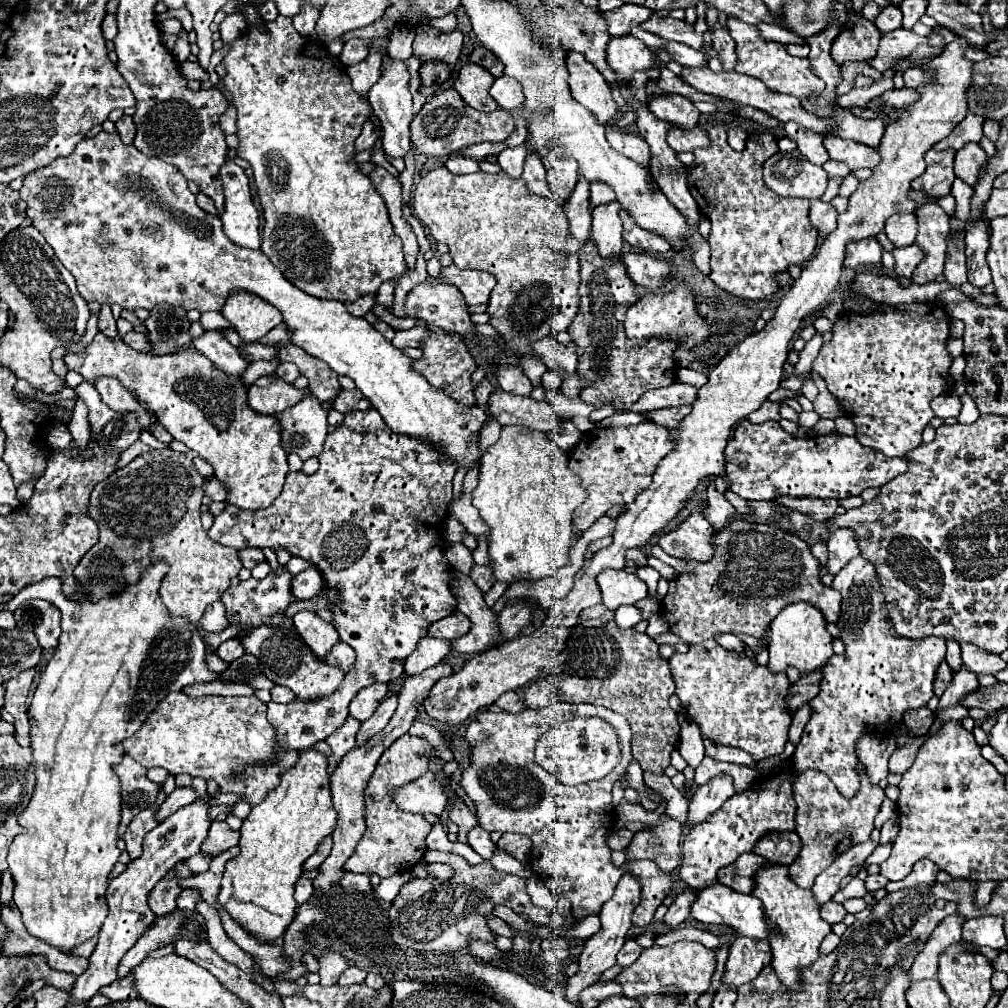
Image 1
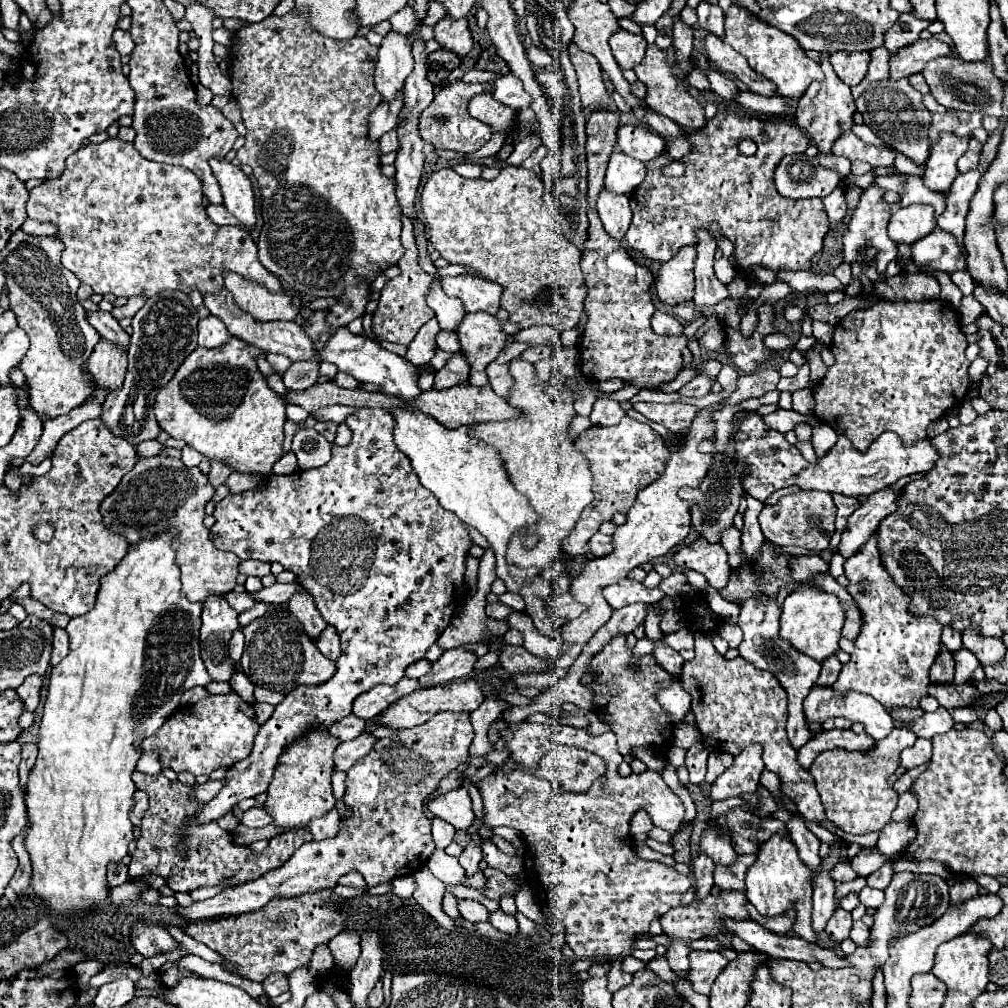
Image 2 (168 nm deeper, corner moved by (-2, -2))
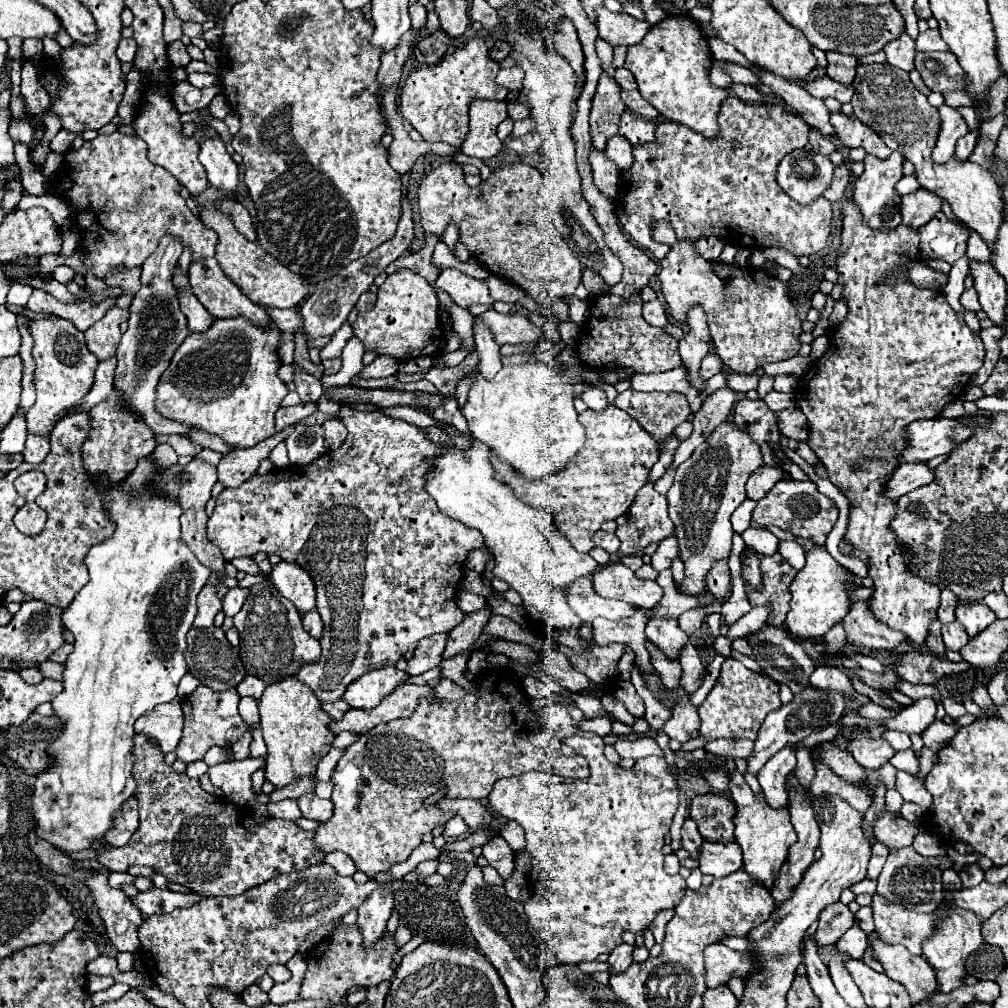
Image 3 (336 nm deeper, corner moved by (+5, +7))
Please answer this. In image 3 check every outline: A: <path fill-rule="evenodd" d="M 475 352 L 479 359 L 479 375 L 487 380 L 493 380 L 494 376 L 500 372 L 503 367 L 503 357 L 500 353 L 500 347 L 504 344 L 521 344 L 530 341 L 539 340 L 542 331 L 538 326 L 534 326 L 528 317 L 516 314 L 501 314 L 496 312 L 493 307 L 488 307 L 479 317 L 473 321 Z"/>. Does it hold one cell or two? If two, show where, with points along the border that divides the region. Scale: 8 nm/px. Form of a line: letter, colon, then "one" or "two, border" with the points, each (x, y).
A: two, border (479, 317), (480, 322), (500, 346)

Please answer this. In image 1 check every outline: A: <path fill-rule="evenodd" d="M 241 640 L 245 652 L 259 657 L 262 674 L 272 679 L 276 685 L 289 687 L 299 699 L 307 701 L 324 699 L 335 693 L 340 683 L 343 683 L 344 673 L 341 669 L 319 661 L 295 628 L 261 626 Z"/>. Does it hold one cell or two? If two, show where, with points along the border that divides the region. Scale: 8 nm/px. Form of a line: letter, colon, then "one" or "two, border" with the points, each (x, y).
A: one

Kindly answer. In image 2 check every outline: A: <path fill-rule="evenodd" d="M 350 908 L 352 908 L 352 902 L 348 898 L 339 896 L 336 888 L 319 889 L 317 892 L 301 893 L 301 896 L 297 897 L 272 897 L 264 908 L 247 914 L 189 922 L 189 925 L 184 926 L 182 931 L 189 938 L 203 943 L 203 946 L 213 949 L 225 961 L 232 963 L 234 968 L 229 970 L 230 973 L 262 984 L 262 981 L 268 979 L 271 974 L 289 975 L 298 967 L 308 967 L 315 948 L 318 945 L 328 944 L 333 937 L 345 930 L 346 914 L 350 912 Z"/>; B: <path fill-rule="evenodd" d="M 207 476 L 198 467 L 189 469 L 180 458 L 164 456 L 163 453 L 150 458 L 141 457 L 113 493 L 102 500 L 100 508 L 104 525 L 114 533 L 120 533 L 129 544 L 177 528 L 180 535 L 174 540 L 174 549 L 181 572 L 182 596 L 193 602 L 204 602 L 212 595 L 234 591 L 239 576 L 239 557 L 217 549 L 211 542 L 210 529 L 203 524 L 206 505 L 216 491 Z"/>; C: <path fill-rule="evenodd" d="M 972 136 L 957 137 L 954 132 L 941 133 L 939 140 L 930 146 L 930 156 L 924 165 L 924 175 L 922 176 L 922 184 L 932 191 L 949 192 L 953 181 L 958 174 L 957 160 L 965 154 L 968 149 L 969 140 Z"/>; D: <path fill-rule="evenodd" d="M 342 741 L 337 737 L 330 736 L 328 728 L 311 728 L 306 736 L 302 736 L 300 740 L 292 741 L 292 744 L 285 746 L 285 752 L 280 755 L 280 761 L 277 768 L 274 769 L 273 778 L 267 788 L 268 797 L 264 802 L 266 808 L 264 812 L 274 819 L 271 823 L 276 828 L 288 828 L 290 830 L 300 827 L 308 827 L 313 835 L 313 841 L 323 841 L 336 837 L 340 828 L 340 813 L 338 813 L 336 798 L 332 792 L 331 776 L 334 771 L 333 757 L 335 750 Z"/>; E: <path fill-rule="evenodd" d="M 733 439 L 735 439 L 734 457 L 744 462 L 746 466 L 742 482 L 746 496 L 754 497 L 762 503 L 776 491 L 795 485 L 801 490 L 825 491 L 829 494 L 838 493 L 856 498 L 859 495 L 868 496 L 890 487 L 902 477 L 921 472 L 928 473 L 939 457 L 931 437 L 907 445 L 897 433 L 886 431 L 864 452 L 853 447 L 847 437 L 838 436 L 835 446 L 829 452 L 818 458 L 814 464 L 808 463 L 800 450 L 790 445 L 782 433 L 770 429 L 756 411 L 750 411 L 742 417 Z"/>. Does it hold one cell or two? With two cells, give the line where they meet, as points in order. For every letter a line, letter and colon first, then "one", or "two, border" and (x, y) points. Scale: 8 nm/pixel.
A: one
B: one
C: one
D: two, border (334, 807), (330, 808), (323, 815), (315, 817), (307, 826)
E: one

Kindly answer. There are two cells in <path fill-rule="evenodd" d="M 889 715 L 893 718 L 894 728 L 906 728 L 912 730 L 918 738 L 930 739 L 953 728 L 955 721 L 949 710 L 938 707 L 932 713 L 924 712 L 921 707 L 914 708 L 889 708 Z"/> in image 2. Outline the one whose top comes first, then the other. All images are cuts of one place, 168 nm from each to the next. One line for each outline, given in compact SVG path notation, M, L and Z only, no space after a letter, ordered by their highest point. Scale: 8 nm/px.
M921 707L914 708L889 708L888 713L893 720L898 721L911 721L923 715L924 710Z
M938 707L932 713L923 712L921 717L908 722L893 720L894 728L904 727L912 730L916 737L930 740L932 740L933 736L950 730L953 725L955 725L955 721L953 721L949 710L945 707Z

